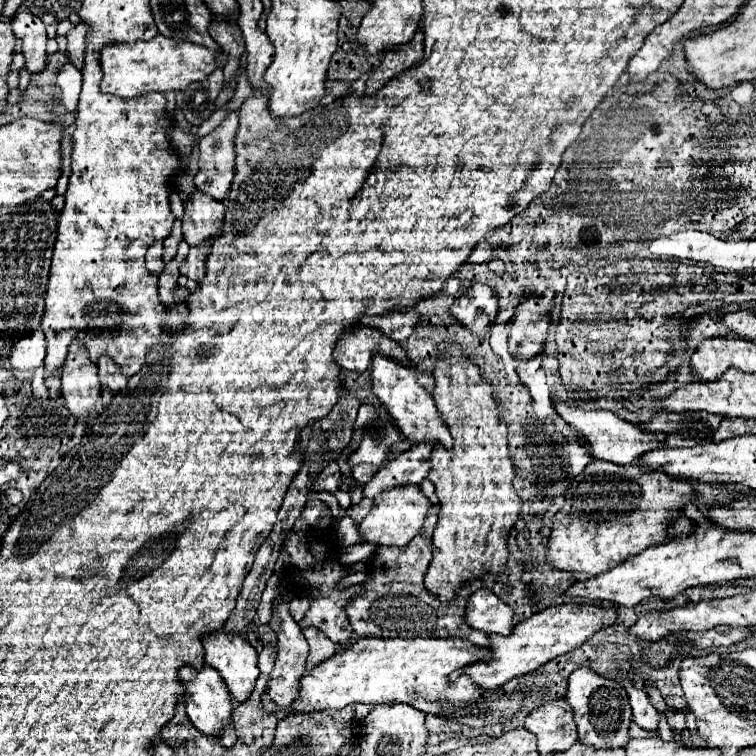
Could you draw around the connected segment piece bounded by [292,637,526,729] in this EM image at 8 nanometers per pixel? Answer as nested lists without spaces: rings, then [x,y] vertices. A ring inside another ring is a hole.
[[[364,637],[358,639],[358,643],[350,645],[342,655],[332,655],[332,659],[320,663],[320,667],[314,667],[310,675],[302,677],[302,689],[300,689],[300,699],[292,703],[292,711],[316,711],[316,709],[342,709],[346,705],[356,705],[356,703],[372,703],[372,705],[392,705],[392,703],[406,703],[412,705],[414,709],[430,715],[438,715],[450,721],[460,721],[462,725],[468,725],[470,729],[478,727],[490,727],[498,723],[510,721],[520,709],[522,701],[526,699],[524,693],[520,691],[486,691],[480,689],[478,685],[472,683],[468,675],[460,675],[456,681],[450,681],[448,675],[452,671],[464,669],[476,661],[488,661],[490,651],[486,647],[472,645],[470,641],[462,639],[374,639],[374,637]]]

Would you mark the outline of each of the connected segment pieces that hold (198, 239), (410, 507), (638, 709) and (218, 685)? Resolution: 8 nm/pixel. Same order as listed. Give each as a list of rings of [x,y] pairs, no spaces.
[[[194,189],[188,199],[184,199],[182,231],[188,245],[202,245],[208,239],[220,235],[224,221],[224,203],[214,197]]]
[[[400,485],[400,487],[392,487],[390,491],[382,493],[376,497],[372,511],[368,513],[368,517],[358,525],[358,533],[364,537],[364,541],[368,543],[376,543],[376,545],[406,545],[410,543],[418,533],[420,527],[424,523],[426,511],[430,509],[430,501],[422,495],[418,485]]]
[[[620,675],[626,683],[626,691],[628,691],[628,699],[634,711],[634,723],[640,725],[644,731],[658,731],[658,721],[660,721],[660,713],[652,707],[652,703],[648,701],[646,691],[634,687],[626,675]]]
[[[186,665],[180,669],[180,679],[184,681],[186,687],[184,705],[190,723],[204,735],[220,737],[222,731],[232,723],[232,709],[234,709],[232,695],[228,695],[228,687],[224,687],[224,679],[220,677],[220,673],[212,667],[202,667],[200,671],[196,671]]]

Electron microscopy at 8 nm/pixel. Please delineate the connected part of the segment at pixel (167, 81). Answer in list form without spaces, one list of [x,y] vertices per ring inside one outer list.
[[[156,35],[150,41],[138,43],[114,43],[102,51],[102,85],[104,93],[118,95],[122,99],[132,99],[150,91],[182,91],[194,81],[204,81],[216,67],[226,65],[226,55],[222,51],[208,51],[202,45]]]

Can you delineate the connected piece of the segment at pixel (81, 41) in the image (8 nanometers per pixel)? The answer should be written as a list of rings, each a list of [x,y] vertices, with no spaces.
[[[78,23],[74,25],[66,39],[68,39],[68,57],[71,63],[80,71],[84,67],[84,47],[86,47],[86,31],[88,31],[88,25],[86,23]]]

